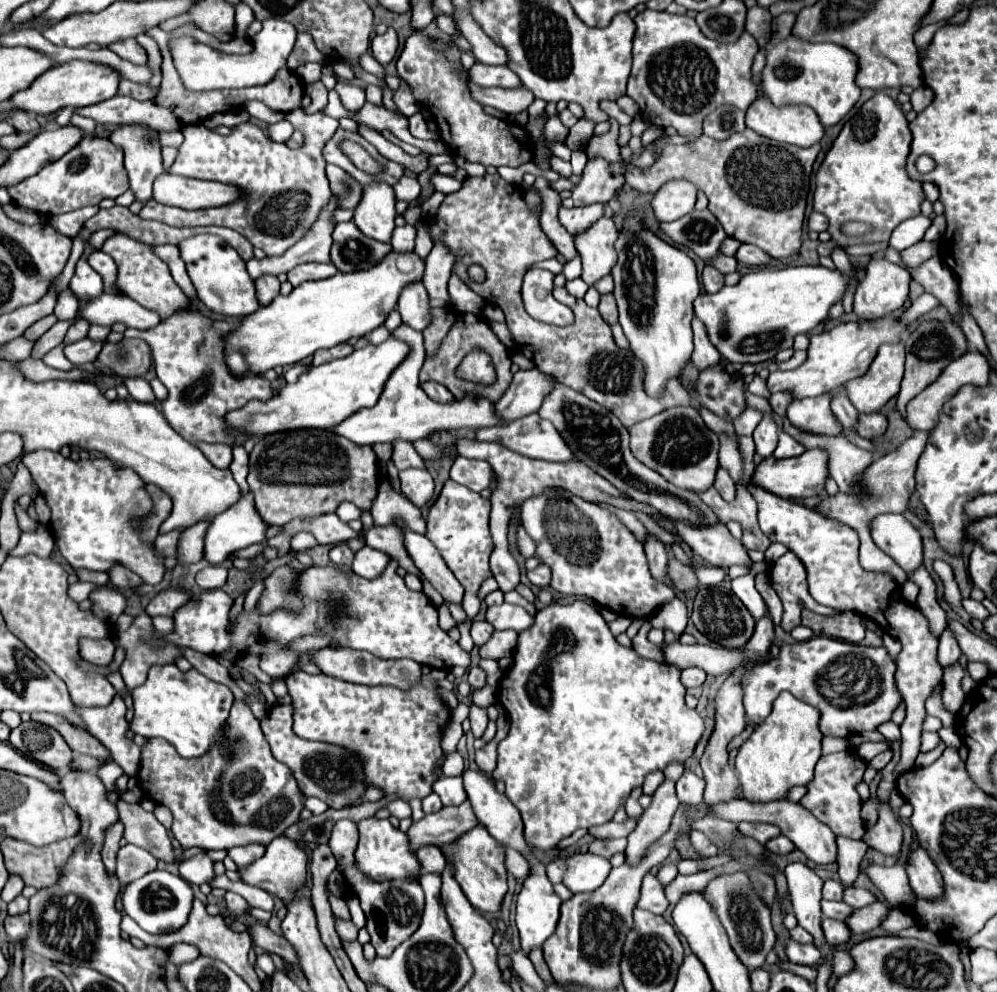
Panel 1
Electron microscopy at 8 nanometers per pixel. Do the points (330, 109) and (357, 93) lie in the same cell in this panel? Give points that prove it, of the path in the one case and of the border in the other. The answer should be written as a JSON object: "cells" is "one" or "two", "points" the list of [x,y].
{"cells":"two","points":[[335,90],[338,92],[338,95],[340,96],[342,105],[353,116]]}

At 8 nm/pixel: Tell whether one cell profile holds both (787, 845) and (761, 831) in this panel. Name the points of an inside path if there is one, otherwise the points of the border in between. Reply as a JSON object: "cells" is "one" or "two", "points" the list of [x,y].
{"cells":"two","points":[[765,845],[770,839],[773,839],[774,837],[779,837],[781,834]]}

